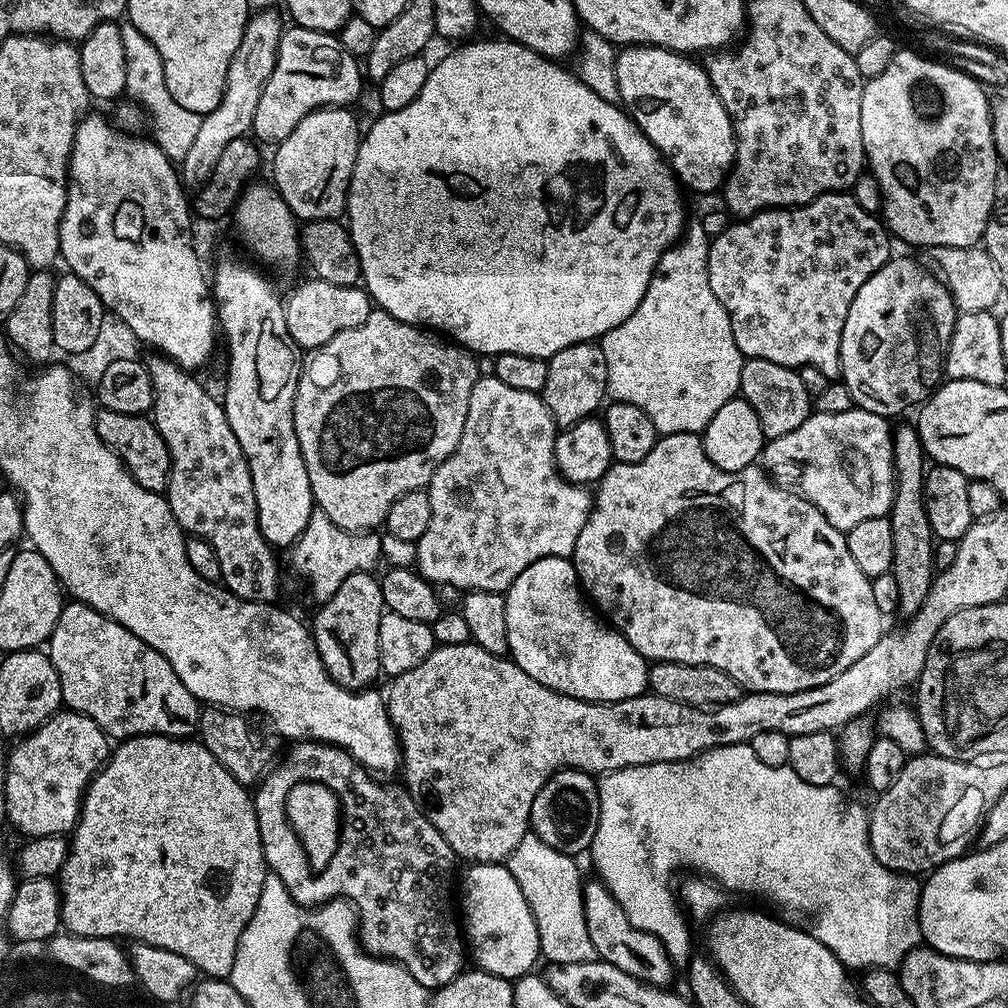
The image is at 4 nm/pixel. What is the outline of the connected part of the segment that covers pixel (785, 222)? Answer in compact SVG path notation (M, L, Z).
M824 192L808 204L800 204L796 208L770 208L756 212L747 218L737 219L736 224L724 228L711 237L708 246L708 273L710 274L710 290L714 290L714 298L722 302L726 314L730 318L730 330L734 330L734 342L738 342L738 350L750 360L765 360L778 362L778 366L787 368L817 368L826 374L832 382L840 375L840 343L842 342L842 326L846 326L846 314L850 310L850 302L854 302L854 294L890 258L888 240L890 233L883 223L873 213L862 210L858 206L855 195L848 192Z

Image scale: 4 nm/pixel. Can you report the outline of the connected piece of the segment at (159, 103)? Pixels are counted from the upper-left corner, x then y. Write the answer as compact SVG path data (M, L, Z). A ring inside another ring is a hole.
M120 24L122 30L122 47L126 53L126 86L125 93L133 101L138 102L141 109L148 108L148 116L156 129L150 132L151 139L166 153L173 162L183 161L186 147L186 132L180 127L184 124L186 113L182 106L173 104L170 98L170 89L166 86L166 70L162 70L162 54L158 54L154 42L142 34L133 24Z

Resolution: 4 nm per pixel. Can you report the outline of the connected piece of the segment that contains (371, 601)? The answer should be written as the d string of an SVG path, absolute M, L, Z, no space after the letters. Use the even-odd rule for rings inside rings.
M371 571L350 574L335 590L334 596L315 610L316 617L310 620L310 627L328 677L343 688L371 689L375 685L372 683L382 676L378 626L382 623L386 609L379 579Z

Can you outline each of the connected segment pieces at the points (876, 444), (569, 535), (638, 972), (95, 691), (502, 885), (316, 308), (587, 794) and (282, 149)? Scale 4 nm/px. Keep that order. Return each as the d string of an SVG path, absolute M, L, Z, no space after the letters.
M852 407L846 414L813 411L790 434L765 443L762 467L777 485L795 490L810 501L840 532L847 534L866 518L887 516L896 493L896 471L892 461L889 421Z
M481 376L480 379L474 382L474 390L470 390L470 410L466 410L466 426L462 426L462 438L458 442L458 446L454 450L454 454L450 454L450 458L446 458L446 462L442 462L434 470L434 478L427 486L428 497L430 498L430 510L432 517L430 518L430 526L426 526L426 534L422 534L420 540L416 543L416 561L415 571L419 572L429 584L433 586L441 586L440 584L449 584L452 588L460 588L464 592L477 592L478 590L486 590L487 592L507 593L509 586L514 582L514 578L518 578L518 574L522 574L522 570L526 570L526 566L530 566L534 562L538 562L547 556L562 556L565 558L571 557L574 550L574 542L578 542L578 534L582 534L582 526L586 526L586 518L592 513L592 497L593 493L587 487L579 484L572 484L569 480L565 480L560 475L560 471L556 468L556 459L554 458L554 442L557 434L556 423L552 420L550 410L544 405L543 399L535 392L527 392L526 390L514 390L514 386L506 386L506 382L502 382L495 376Z
M599 878L591 879L583 881L584 909L586 930L590 930L590 942L594 942L597 957L618 966L618 970L626 970L626 974L647 984L671 985L674 965L666 954L664 943L654 934L646 934L646 930L638 930L630 926L630 918L626 918L622 906L618 906L608 887Z
M79 602L65 603L58 622L46 645L54 670L58 670L58 682L62 686L63 707L89 716L113 741L129 740L131 736L174 736L192 738L200 727L200 701L182 686L182 678L174 674L174 666L166 662L158 650L146 646L142 638L130 634L126 626L114 622L98 610Z
M504 862L472 864L469 869L464 876L462 928L471 959L476 959L475 967L511 981L516 976L527 977L536 960L541 959L538 926L526 898L522 898L522 890L518 890L518 882L514 882L514 874Z
M308 278L301 288L294 289L284 300L286 330L290 330L290 338L294 338L294 342L301 350L315 350L330 342L334 334L366 322L373 307L363 287L334 286L330 282Z
M564 768L554 775L538 790L532 807L531 831L535 832L546 846L554 846L562 854L576 858L579 852L587 853L594 842L598 830L598 780L595 775L579 772L577 768Z
M333 106L306 114L306 118L275 145L270 180L297 221L334 220L345 215L348 187L361 139L357 113L348 106Z

